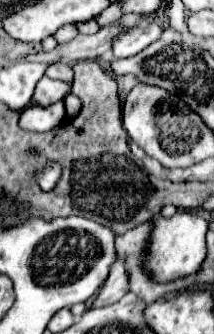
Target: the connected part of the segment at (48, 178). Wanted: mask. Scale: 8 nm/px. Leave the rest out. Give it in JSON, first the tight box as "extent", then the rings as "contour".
{"extent":[37,164,61,192],"contour":[[[49,164],[39,176],[37,176],[37,182],[39,186],[45,190],[45,192],[51,192],[55,188],[55,184],[59,182],[61,178],[61,170],[59,170],[59,164]]]}

